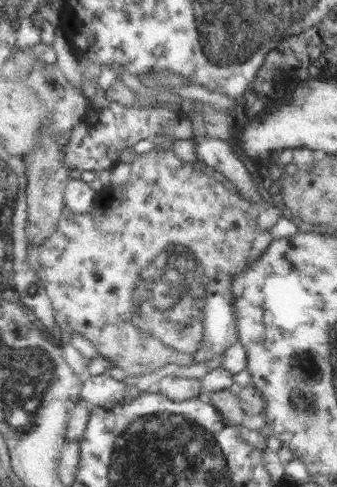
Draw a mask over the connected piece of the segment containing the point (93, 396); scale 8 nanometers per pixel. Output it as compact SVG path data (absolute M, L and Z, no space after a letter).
M107 373L87 376L81 388L80 399L90 406L109 409L114 403L124 401L126 386Z

